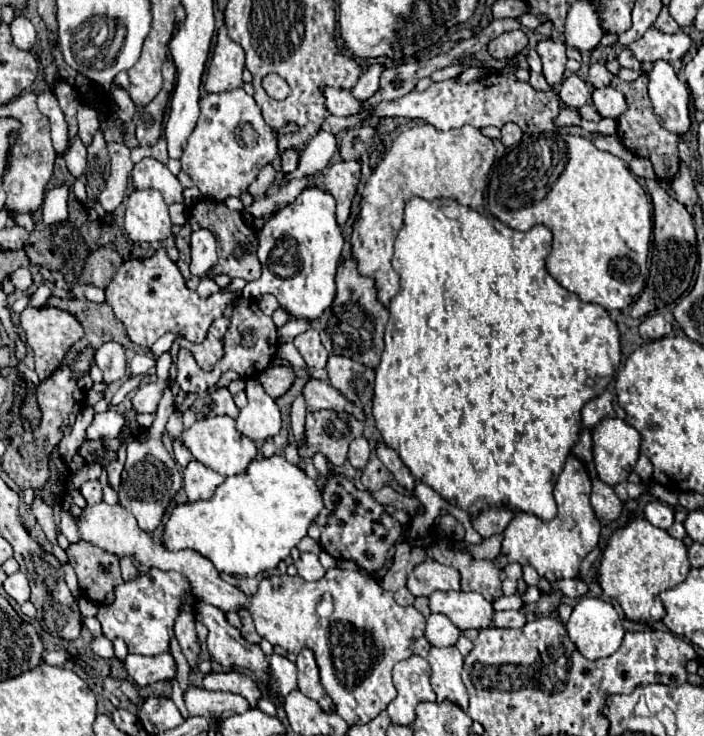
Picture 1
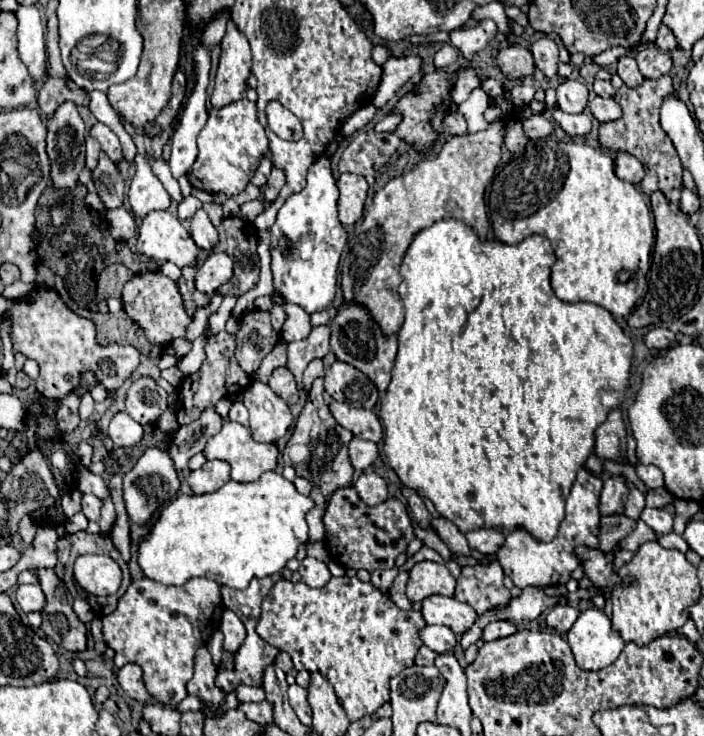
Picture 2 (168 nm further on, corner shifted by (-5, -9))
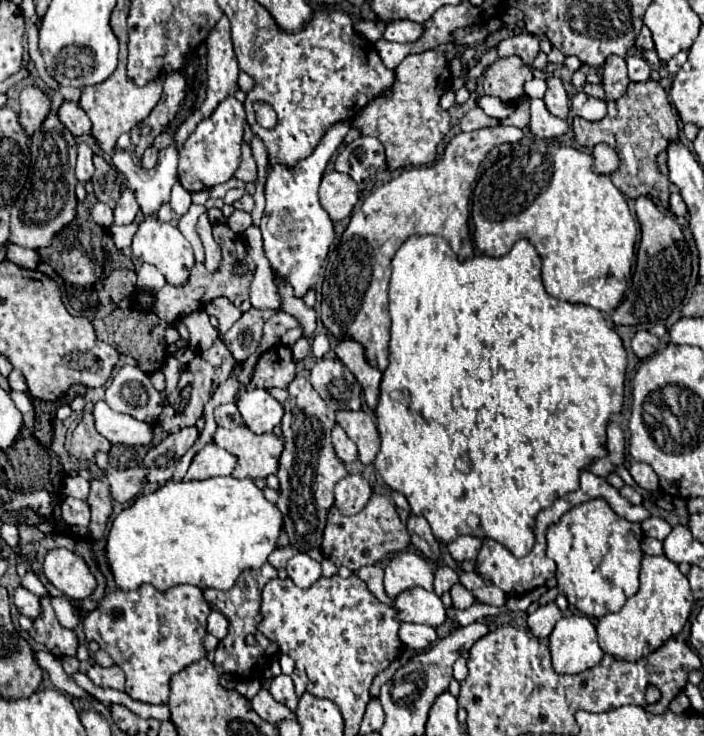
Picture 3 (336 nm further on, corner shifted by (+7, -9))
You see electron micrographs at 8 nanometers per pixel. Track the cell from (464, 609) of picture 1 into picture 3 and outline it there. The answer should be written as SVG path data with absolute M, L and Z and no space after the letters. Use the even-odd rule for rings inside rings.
M424 588L406 590L404 594L400 594L400 598L394 600L392 608L398 610L400 622L416 622L436 628L448 620L440 596L426 592Z

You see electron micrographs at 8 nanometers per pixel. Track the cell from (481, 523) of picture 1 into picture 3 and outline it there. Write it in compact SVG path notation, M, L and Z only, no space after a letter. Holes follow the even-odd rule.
M458 536L456 540L452 540L448 544L448 552L452 554L452 558L456 562L464 562L464 560L476 560L478 552L480 552L482 540L476 536Z

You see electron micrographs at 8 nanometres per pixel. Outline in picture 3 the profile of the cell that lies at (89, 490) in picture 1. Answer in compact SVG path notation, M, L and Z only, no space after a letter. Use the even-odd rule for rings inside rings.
M66 498L60 510L62 510L62 520L68 526L88 526L90 524L90 506L84 500Z

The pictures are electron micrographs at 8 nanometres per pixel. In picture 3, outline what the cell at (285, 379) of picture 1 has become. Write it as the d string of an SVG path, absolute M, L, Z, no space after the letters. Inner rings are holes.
M274 346L264 352L256 364L250 388L288 388L296 376L296 362L292 360L292 350L288 346Z

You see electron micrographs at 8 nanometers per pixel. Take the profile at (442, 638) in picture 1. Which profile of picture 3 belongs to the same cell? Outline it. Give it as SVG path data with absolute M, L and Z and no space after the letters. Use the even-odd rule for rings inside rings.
M402 624L400 626L400 640L404 642L406 648L414 650L426 650L432 644L438 642L438 634L432 626L424 624Z

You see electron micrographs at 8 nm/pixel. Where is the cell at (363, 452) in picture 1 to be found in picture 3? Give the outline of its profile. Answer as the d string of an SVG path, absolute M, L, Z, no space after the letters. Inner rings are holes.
M338 424L332 430L332 444L334 444L334 450L342 462L354 462L358 458L356 444L346 436L346 432Z

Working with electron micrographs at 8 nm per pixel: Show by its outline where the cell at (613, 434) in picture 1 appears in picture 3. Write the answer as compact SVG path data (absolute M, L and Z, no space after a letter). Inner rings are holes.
M594 498L574 506L546 532L546 554L558 566L558 590L572 606L594 618L620 610L638 590L642 538L640 524L620 518L604 498Z

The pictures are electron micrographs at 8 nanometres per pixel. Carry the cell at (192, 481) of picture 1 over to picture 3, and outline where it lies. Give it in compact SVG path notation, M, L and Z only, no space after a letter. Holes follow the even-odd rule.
M210 442L208 446L204 446L204 450L200 450L200 454L196 454L184 480L206 480L214 476L228 476L234 470L234 466L236 458L226 450L220 450L214 442Z

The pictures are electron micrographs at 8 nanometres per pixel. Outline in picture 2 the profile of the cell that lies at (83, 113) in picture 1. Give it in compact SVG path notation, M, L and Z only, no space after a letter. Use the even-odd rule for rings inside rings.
M86 136L86 168L88 170L96 168L98 154L100 154L100 144L92 136Z

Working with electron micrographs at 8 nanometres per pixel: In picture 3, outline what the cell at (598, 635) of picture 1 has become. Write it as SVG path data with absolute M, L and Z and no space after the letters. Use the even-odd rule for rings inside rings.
M584 614L562 618L550 634L554 670L560 674L580 674L600 664L604 652L596 640L596 628Z

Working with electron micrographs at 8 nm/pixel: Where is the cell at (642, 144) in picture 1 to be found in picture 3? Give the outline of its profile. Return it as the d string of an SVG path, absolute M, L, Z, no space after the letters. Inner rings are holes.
M656 80L648 82L630 82L626 94L618 100L608 102L606 118L598 122L590 122L584 118L574 118L572 122L576 142L584 148L594 148L600 142L612 146L620 156L618 172L610 174L614 186L628 198L648 196L660 206L660 210L668 210L668 176L658 168L658 154L666 150L668 142L678 136L678 120L672 112L672 104L668 100L666 90Z

